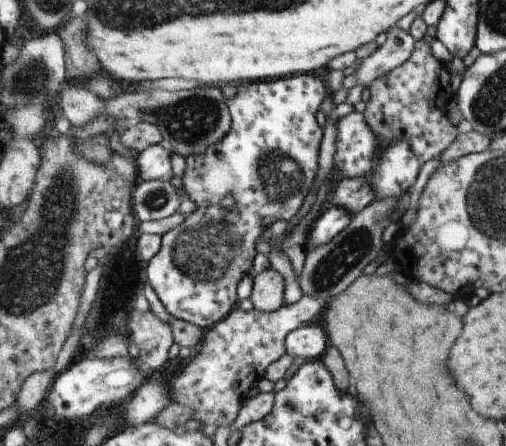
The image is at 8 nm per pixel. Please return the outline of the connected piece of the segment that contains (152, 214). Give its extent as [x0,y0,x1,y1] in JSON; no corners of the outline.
[135,181,183,221]

